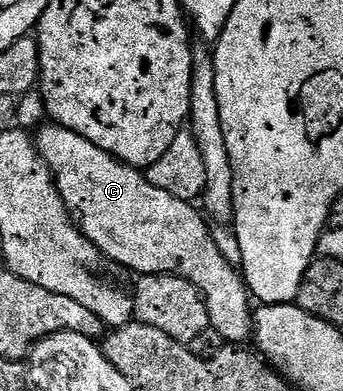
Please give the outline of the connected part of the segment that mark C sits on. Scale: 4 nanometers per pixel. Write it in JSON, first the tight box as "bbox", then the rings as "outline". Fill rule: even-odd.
{"bbox":[34,125,254,345],"outline":[[[47,125],[40,132],[35,132],[34,142],[40,150],[44,163],[51,169],[56,181],[56,188],[72,218],[89,241],[99,249],[105,260],[113,259],[120,267],[129,267],[141,275],[177,275],[188,279],[200,290],[208,310],[208,322],[211,330],[217,331],[228,345],[244,345],[254,335],[254,307],[250,302],[248,286],[244,283],[241,272],[225,257],[217,236],[212,236],[209,220],[202,214],[199,206],[170,197],[163,189],[150,185],[143,170],[118,161],[110,153],[98,149],[86,137],[74,133],[65,127]]]}

